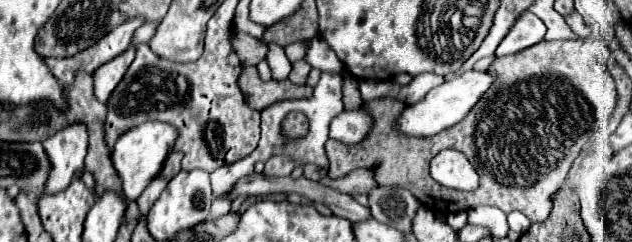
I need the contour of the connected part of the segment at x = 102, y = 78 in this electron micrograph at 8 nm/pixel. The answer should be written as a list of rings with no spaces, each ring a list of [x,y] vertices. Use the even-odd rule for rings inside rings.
[[[135,48],[125,50],[125,54],[113,58],[113,62],[107,62],[105,66],[101,66],[101,70],[97,70],[97,74],[93,74],[95,78],[95,96],[99,102],[107,104],[111,92],[117,88],[117,84],[123,80],[127,68],[131,66],[135,56]]]

